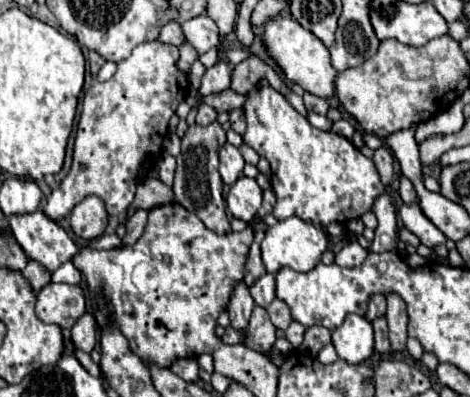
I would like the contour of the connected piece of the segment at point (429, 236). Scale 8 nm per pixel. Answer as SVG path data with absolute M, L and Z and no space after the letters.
M414 201L412 205L402 205L400 207L400 219L402 219L404 227L420 239L422 245L436 247L436 245L446 243L444 233L422 213L418 201Z

